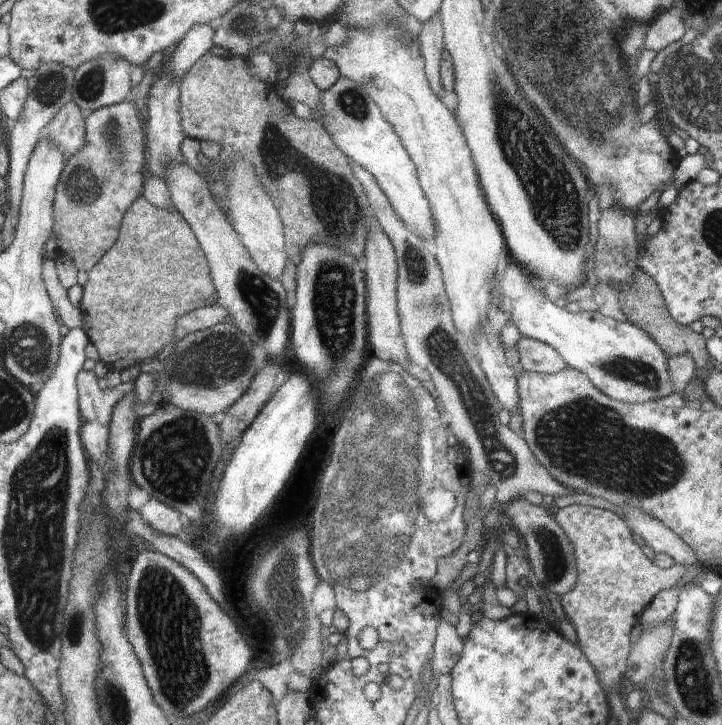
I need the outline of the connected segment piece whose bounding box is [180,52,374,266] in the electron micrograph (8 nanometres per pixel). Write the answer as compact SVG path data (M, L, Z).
M211 52L206 53L201 56L196 63L193 64L192 68L186 73L182 78L182 84L180 86L181 95L181 123L184 125L185 134L188 137L196 138L196 140L213 140L214 142L220 143L222 146L221 153L219 154L219 163L223 165L232 155L244 156L245 159L253 164L261 183L263 184L263 189L272 198L275 207L280 213L282 224L284 225L284 235L285 235L285 251L288 253L288 258L293 261L294 264L300 262L301 252L304 247L308 247L310 243L314 241L324 241L327 245L340 245L345 248L346 252L350 252L355 259L362 259L365 254L365 244L368 242L369 238L369 224L374 220L373 207L369 203L368 194L365 192L361 181L356 177L351 167L349 157L345 155L334 144L332 137L326 132L325 127L321 124L320 120L316 118L310 118L308 120L302 120L302 116L298 116L298 112L294 111L294 108L290 106L290 103L286 103L282 100L282 96L277 93L279 88L276 86L263 82L252 74L248 73L246 70L246 59L247 56L234 56L232 54L216 56Z

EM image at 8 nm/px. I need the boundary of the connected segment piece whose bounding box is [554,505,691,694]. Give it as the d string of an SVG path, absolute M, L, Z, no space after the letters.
M569 505L556 509L554 517L572 543L577 570L574 586L566 594L560 595L558 602L563 614L574 626L579 647L596 669L601 687L607 694L612 688L619 689L622 688L622 684L626 684L630 651L633 650L630 640L634 640L634 628L638 628L642 614L646 612L656 594L661 590L671 589L691 565L675 563L670 569L660 568L654 562L654 556L650 556L650 552L642 548L643 542L633 528L626 524L626 520L622 520L616 513L607 509Z

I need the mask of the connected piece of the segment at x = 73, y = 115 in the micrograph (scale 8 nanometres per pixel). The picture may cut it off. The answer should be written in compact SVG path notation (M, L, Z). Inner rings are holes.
M72 100L67 102L56 118L45 128L44 139L58 143L66 158L84 148L85 115Z

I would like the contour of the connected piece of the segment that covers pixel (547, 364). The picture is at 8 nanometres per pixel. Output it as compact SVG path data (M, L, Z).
M522 336L516 348L520 355L517 369L528 372L559 373L568 368L560 353L549 344Z

